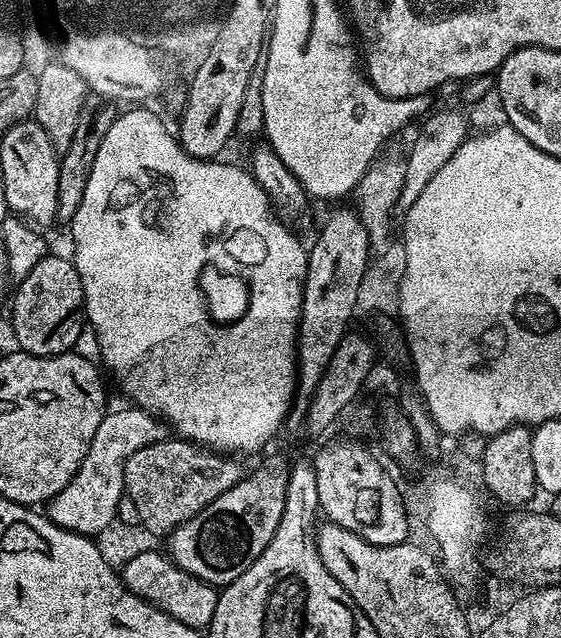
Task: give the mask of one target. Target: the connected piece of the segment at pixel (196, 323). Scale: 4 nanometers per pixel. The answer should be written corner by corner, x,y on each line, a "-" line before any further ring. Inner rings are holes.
126,109
130,111
122,111
121,114
117,116
116,119
112,121
111,128
108,129
108,133
104,133
104,141
100,141
100,149
96,149
96,161
92,161
92,177
88,177
88,185
84,189
84,197
80,201
80,205
76,209
76,213
71,219
68,220
68,227
70,227
70,235
74,238
74,253
72,253
72,260
75,265
76,272
80,275
80,283
83,285
83,297
85,299
84,306
84,319
88,324
88,327
94,331
96,335
96,341
99,343
99,349
101,351
101,362
106,362
105,370
111,371
114,374
114,379
116,382
122,386
122,391
126,395
131,395
133,402
137,406
141,407
142,410
150,412
151,415
157,415
159,419
165,421
171,428
174,427
181,438
195,444
201,445
203,448
209,449
215,453
238,453
234,451
258,451
274,434
279,430
280,432
284,427
284,420
287,415
290,414
290,404
296,394
296,348
298,346
298,320
302,317
302,287
306,284
306,257
308,254
307,248
302,247
302,243
297,239
295,232
291,228
287,227
277,215
272,213
272,208
270,206
270,198
264,193
264,189
260,189
260,185
254,179
253,175
250,174
249,170
245,166
237,167
234,163
218,163
222,161
215,161
214,159
197,159
192,157
184,148
182,144
178,142
177,138
173,134
170,135
166,132
166,127
153,115
150,111
138,111
142,109
-
230,223
236,227
232,233
236,237
246,237
246,247
254,247
256,253
258,253
258,259
260,263
268,263
268,329
262,329
262,349
258,351
248,351
242,359
214,359
214,325
206,319
204,311
202,311
202,301
198,295
197,288
197,277
198,277
198,267
202,267
202,263
214,263
214,233
220,233
222,229
226,229
226,233
230,235

